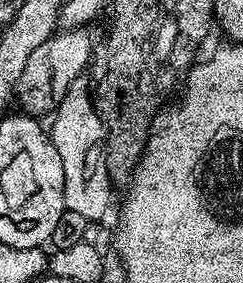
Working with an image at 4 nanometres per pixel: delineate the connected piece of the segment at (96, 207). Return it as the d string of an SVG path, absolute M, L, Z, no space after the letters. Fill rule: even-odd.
M74 85L63 97L63 101L51 116L51 138L63 161L63 197L65 208L76 211L89 223L101 218L109 209L109 198L115 191L107 173L105 151L105 122L99 117L92 98L81 88Z

